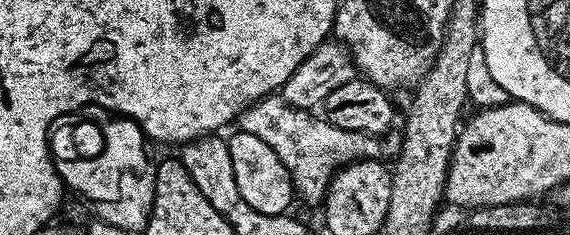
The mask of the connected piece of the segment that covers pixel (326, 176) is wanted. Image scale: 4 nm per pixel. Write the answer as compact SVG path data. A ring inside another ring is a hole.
M280 96L261 98L253 106L243 110L240 129L252 132L252 136L260 136L260 140L264 140L264 144L268 144L268 148L272 148L272 152L280 156L294 182L297 197L306 202L321 203L330 190L335 174L342 167L349 166L352 162L377 159L383 142L378 136L336 128L325 117L315 116L311 111L294 110Z

